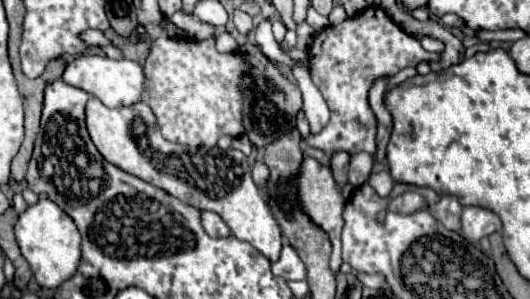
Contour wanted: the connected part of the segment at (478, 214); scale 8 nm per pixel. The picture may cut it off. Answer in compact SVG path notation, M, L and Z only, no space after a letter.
M464 207L460 229L460 235L464 239L478 243L482 237L488 237L496 231L502 231L502 223L496 213L482 207Z

